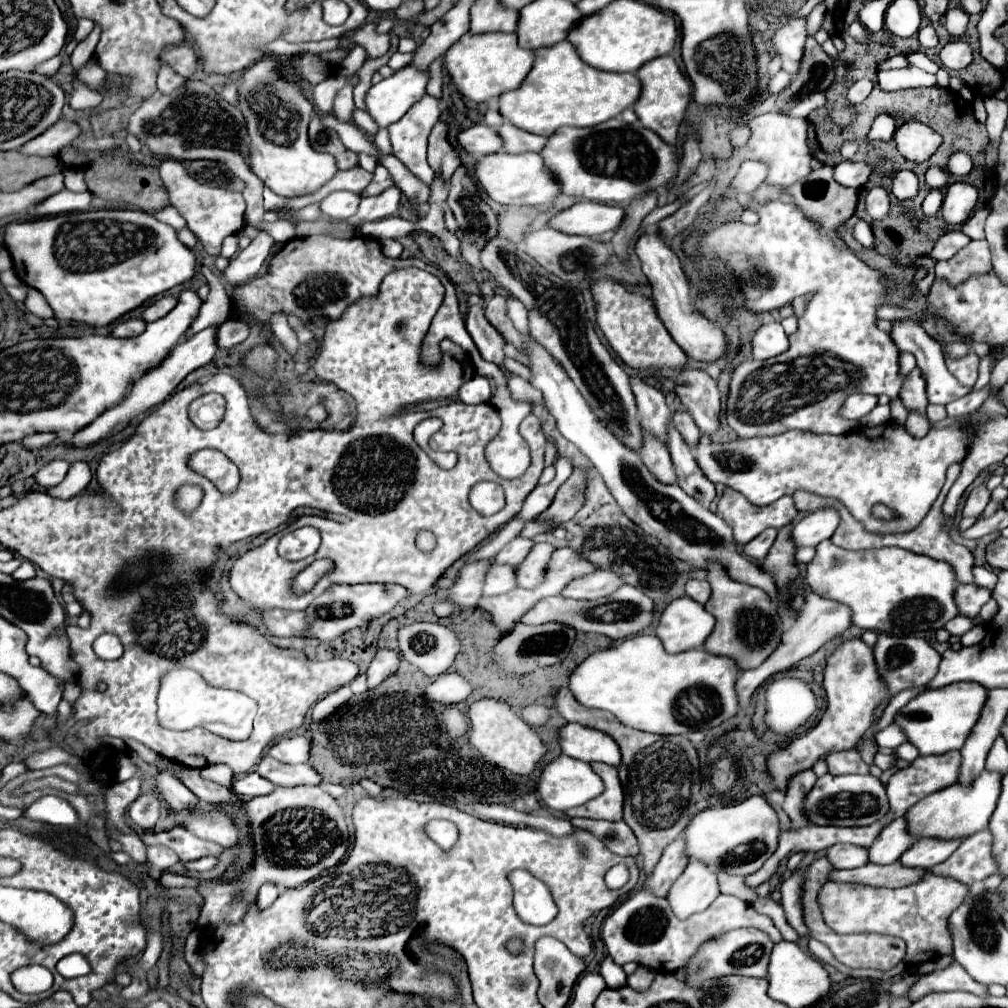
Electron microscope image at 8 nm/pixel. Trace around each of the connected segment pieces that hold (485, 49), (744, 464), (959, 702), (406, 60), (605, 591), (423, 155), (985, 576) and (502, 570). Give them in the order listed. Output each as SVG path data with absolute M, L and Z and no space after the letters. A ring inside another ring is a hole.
M465 33L445 53L445 67L457 91L473 103L485 103L509 89L517 89L533 65L533 51L517 45L515 33Z
M887 421L877 427L855 429L847 435L787 431L773 437L735 439L731 443L713 443L703 435L695 457L711 483L739 491L753 505L769 505L795 491L807 491L841 501L867 531L889 535L913 531L925 519L943 487L945 469L951 463L961 463L969 441L971 429L965 425L929 431L927 437L915 439L903 425ZM875 503L895 509L901 521L881 523L873 519L871 507Z
M953 683L939 689L927 689L925 693L911 699L899 711L899 715L895 715L893 723L903 729L907 741L919 749L919 755L943 755L963 747L971 727L979 719L985 695L987 689L979 683Z
M393 53L391 55L391 59L389 59L389 67L391 69L403 69L403 67L407 67L409 63L411 63L411 59L413 59L413 53Z
M595 571L591 575L573 579L561 595L573 597L573 599L599 599L605 595L611 595L621 585L621 579L611 571Z
M425 95L403 115L401 121L389 127L393 155L427 187L433 183L433 171L427 165L427 137L439 121L439 115L439 99Z
M975 567L973 569L973 577L975 577L977 585L981 585L981 587L985 587L989 591L993 591L995 585L997 585L997 575L993 571L985 569L985 567Z
M493 567L485 575L485 585L483 585L483 597L489 595L501 595L507 593L515 587L513 579L513 567Z

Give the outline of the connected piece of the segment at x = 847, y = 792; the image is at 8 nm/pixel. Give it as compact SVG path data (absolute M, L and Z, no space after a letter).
M829 773L819 777L815 787L809 791L807 799L805 799L805 813L809 817L811 823L815 825L847 825L847 827L863 827L863 825L871 825L875 821L879 821L881 817L885 817L889 811L889 801L887 801L887 793L885 793L885 785L881 783L879 777L873 775L837 775L831 777Z

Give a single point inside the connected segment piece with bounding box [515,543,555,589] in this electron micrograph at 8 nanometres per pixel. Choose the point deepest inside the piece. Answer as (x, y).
(530, 572)

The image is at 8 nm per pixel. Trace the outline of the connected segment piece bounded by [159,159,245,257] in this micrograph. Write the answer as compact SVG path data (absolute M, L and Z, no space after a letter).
M165 159L161 165L159 165L159 173L161 173L161 179L169 191L169 199L171 199L171 205L181 213L181 217L187 221L187 227L199 237L203 249L209 253L209 255L219 255L221 251L221 243L227 235L233 235L237 233L239 229L243 229L245 225L245 219L243 219L243 213L245 213L245 201L243 201L243 195L241 193L231 193L231 191L225 191L221 187L205 187L203 183L197 183L189 173L187 169L183 167L183 163L175 161L175 159Z

